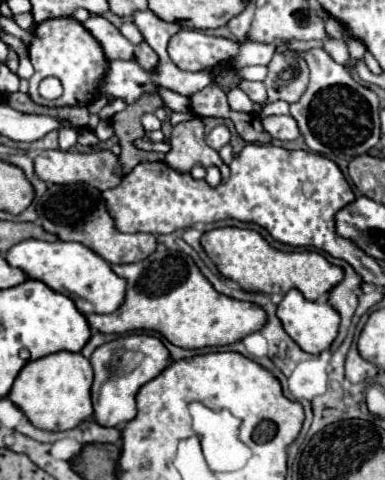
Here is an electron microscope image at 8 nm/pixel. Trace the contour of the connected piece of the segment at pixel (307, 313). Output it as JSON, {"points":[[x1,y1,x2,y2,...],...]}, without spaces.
{"points":[[291,289,289,293,285,293,285,297,281,299,281,303,277,305,277,317,283,325,283,329,287,331,287,335,305,351,311,355,319,355,321,351,329,349,333,339,337,337,337,327,339,327,339,317,337,313,333,313,333,309,329,309,327,303,315,303,315,301,307,301,297,289]]}

